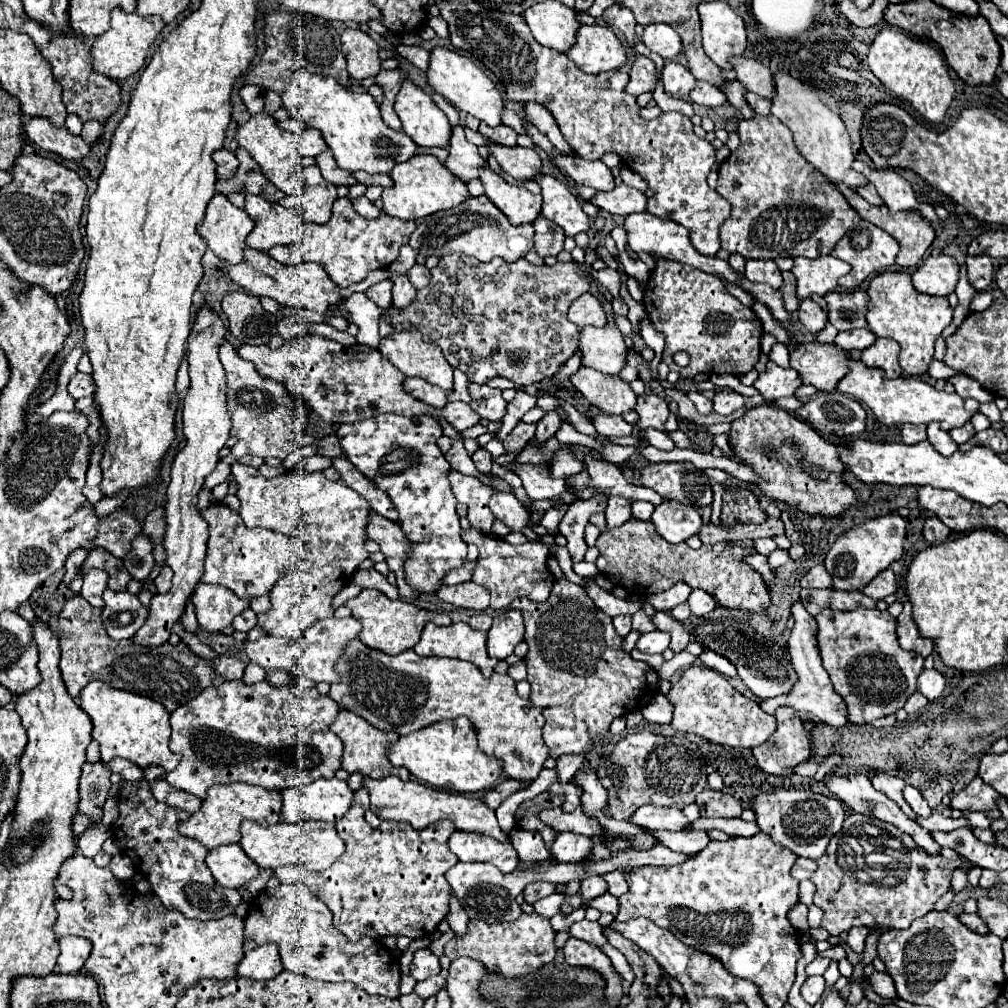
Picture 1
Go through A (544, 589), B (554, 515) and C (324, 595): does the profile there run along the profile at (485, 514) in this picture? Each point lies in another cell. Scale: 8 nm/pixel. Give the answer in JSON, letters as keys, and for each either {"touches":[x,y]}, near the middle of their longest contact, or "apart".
{"A":{"touches":[480,530]},"B":"apart","C":"apart"}

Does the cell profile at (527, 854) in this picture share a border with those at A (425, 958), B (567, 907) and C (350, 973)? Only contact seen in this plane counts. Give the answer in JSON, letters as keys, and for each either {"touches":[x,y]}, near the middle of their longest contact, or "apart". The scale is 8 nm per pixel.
{"A":"apart","B":"apart","C":"apart"}

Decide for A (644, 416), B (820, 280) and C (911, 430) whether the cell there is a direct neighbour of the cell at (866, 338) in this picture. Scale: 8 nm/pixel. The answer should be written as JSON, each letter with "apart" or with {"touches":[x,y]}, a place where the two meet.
{"A":"apart","B":"apart","C":"apart"}

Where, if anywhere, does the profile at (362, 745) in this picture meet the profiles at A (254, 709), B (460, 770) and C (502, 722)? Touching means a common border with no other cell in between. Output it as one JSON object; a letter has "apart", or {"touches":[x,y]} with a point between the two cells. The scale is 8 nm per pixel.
{"A":{"touches":[337,736]},"B":{"touches":[391,762]},"C":{"touches":[369,722]}}

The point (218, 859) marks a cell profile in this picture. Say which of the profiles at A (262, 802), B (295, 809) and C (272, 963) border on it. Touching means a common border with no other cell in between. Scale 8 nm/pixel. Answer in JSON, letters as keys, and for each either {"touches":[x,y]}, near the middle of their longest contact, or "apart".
{"A":{"touches":[223,844]},"B":"apart","C":"apart"}

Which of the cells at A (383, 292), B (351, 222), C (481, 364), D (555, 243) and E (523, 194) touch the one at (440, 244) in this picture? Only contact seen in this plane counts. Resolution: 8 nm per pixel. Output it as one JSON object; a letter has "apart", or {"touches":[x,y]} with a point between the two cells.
{"A":"apart","B":{"touches":[412,232]},"C":{"touches":[481,260]},"D":{"touches":[533,235]},"E":{"touches":[504,214]}}

